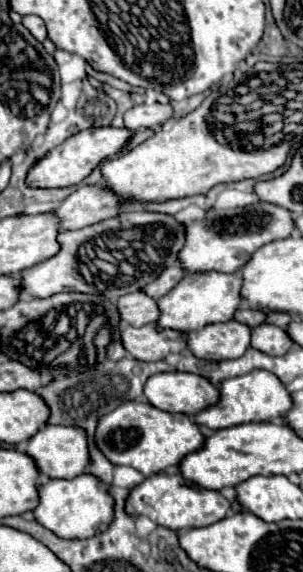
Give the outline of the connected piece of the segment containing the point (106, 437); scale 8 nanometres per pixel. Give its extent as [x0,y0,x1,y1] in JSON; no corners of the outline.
[95,401,205,477]

